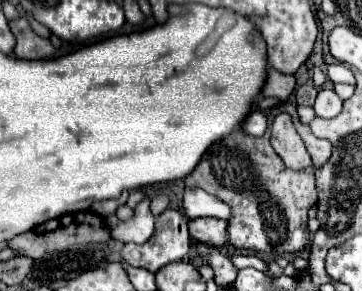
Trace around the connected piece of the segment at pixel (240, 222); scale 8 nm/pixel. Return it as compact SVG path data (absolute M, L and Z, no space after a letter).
M280 103L270 111L268 117L274 117L278 113L288 113L292 117L292 123L302 137L306 151L312 157L312 165L302 171L290 171L284 167L280 157L270 145L268 131L262 137L250 137L250 135L230 135L218 143L214 143L198 167L184 179L186 189L204 189L210 195L222 199L226 205L230 205L230 225L228 235L230 243L236 249L250 249L256 253L266 255L278 255L278 253L296 253L308 247L308 209L316 203L316 185L314 185L314 171L322 167L332 155L332 145L326 139L318 139L312 135L310 127L298 121L296 105L292 103Z

